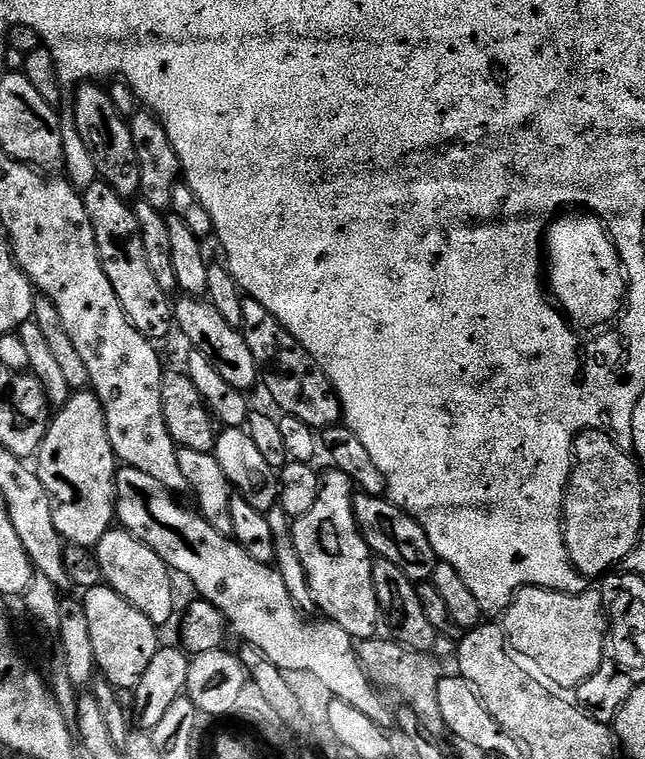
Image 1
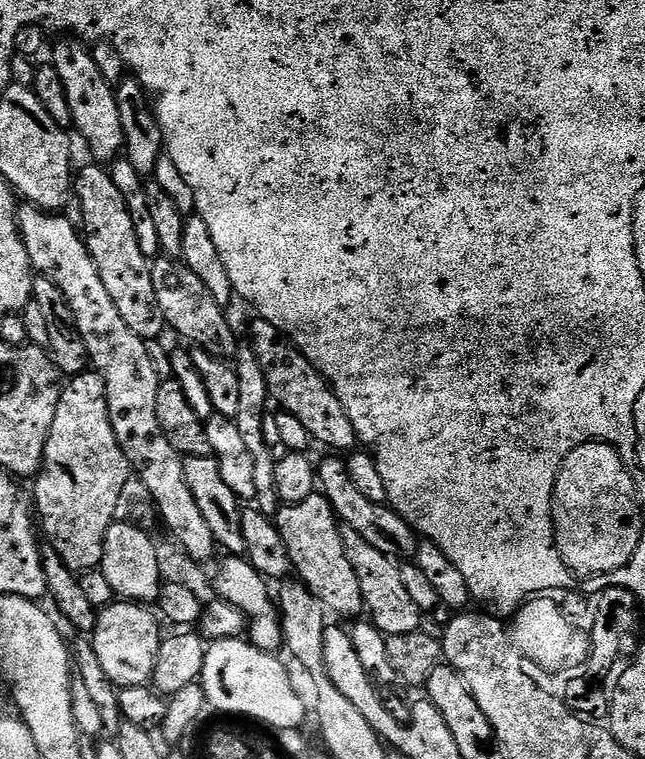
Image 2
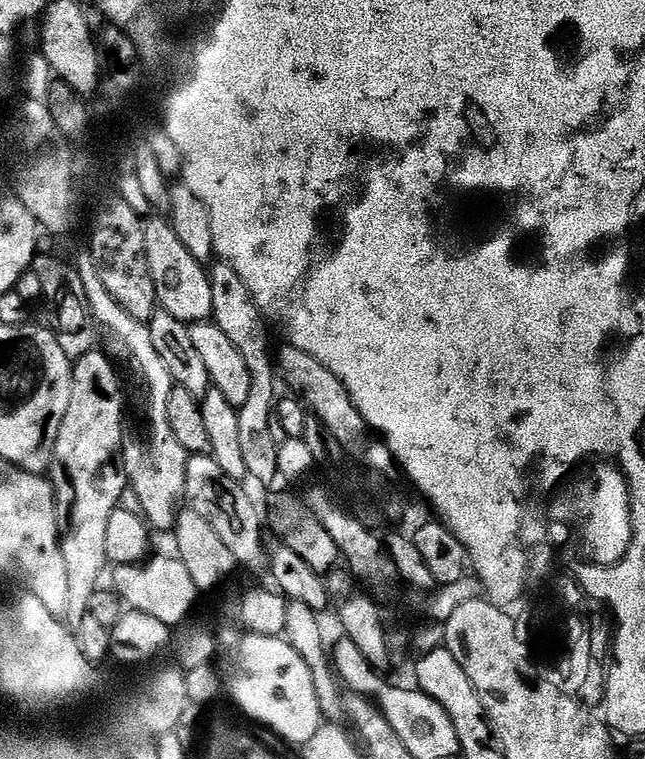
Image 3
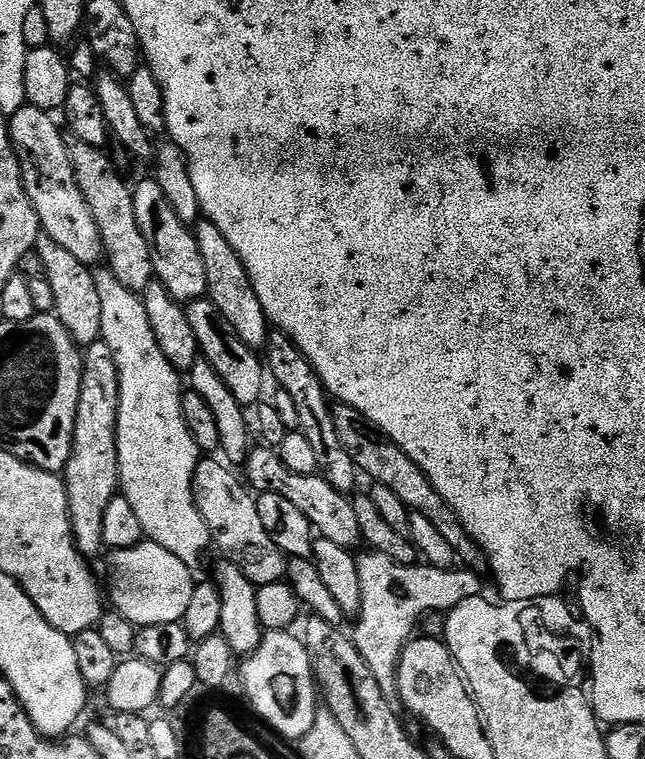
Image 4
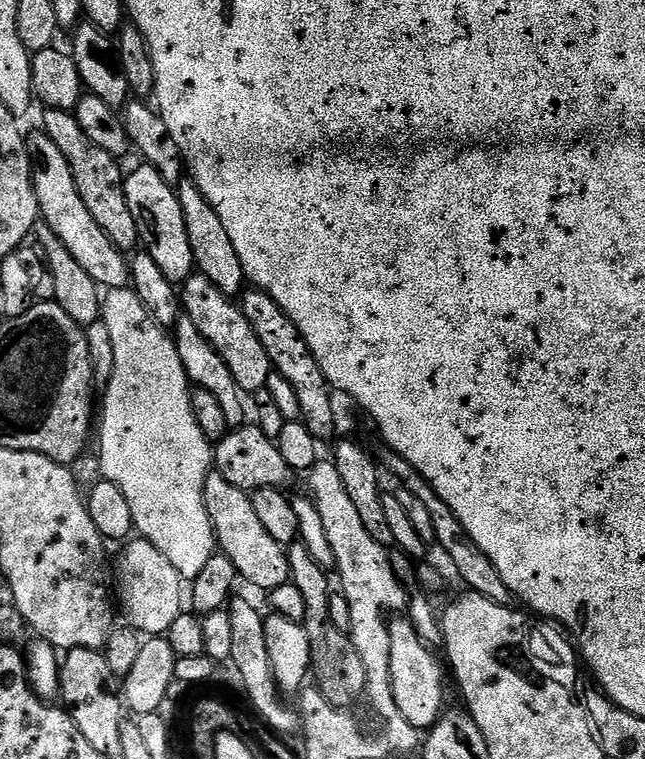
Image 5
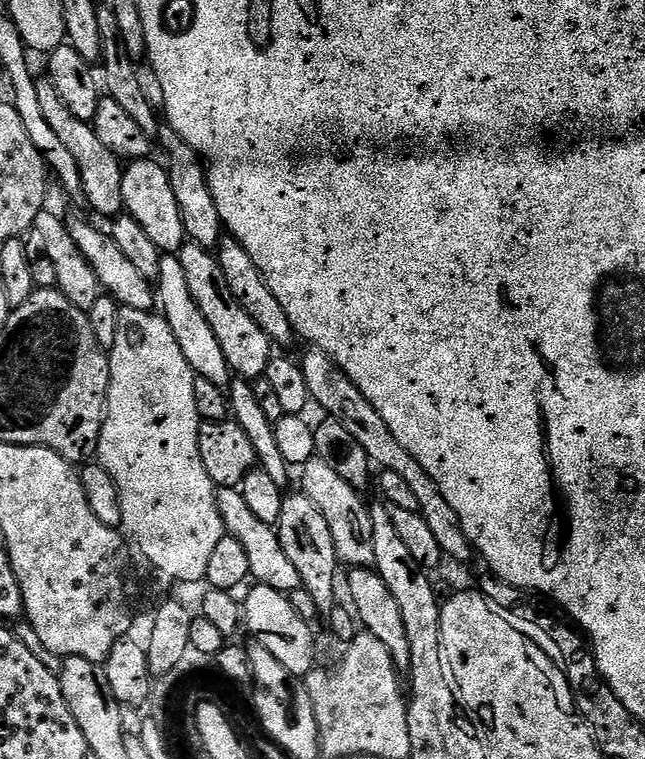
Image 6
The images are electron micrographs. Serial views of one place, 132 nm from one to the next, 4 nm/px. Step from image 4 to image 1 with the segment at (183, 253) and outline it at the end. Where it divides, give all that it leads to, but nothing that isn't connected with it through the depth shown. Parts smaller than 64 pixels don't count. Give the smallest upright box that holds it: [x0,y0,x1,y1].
[174,295,260,393]

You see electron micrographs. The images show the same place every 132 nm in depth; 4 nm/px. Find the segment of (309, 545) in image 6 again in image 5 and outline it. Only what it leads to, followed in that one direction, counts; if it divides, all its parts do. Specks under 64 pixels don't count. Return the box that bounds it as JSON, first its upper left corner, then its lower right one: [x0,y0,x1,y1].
[286,543,367,710]

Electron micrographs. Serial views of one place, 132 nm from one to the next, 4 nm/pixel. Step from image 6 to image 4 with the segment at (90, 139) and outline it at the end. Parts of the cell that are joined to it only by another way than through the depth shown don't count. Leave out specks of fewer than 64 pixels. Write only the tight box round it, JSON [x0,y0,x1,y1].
[64,134,154,294]

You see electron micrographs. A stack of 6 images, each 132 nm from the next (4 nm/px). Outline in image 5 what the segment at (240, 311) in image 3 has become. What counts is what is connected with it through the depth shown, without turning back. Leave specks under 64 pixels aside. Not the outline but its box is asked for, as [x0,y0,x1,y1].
[178,182,246,298]

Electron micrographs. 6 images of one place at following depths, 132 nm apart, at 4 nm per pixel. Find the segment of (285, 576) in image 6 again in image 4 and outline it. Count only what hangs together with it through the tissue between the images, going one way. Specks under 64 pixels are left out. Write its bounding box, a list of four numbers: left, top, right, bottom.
[192,458,286,584]

